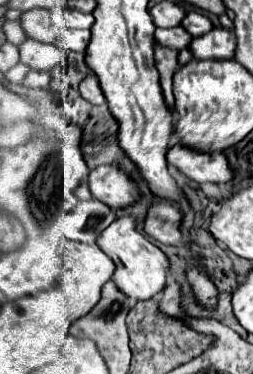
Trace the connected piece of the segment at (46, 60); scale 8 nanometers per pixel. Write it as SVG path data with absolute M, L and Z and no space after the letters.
M26 39L18 49L20 61L34 71L50 71L64 59L64 53L56 45L38 43L34 39Z

